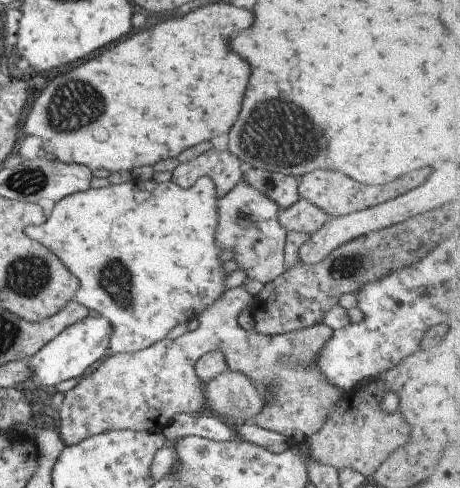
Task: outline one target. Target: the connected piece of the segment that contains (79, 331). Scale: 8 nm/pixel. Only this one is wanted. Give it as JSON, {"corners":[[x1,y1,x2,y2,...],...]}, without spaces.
{"corners":[[88,316,67,326,60,334,49,340,38,352,28,358,27,365,31,368,31,378,36,385,54,387,69,378,81,377,82,372,100,360,108,352,111,324,103,316]]}

